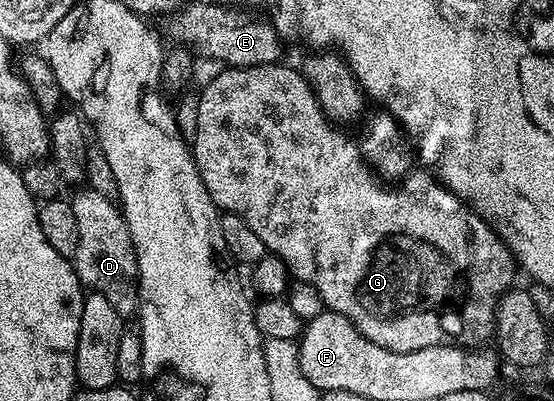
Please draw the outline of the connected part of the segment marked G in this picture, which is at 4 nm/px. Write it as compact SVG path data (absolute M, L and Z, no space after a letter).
M283 62L267 63L257 67L225 67L224 71L202 87L198 99L197 135L190 146L192 158L200 171L202 181L221 212L237 215L254 229L262 241L265 252L274 254L288 267L293 280L309 283L318 289L325 308L346 317L374 345L391 351L417 351L439 343L451 343L457 347L479 348L493 338L496 325L496 304L501 295L513 286L512 278L518 275L518 264L512 257L512 250L498 237L498 233L487 221L473 211L464 200L458 198L449 187L445 187L431 171L413 169L399 180L398 185L389 185L369 167L360 155L360 145L347 135L331 119L324 116L316 95L310 89L303 74Z

